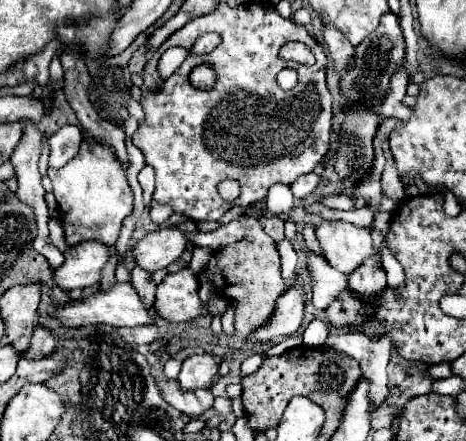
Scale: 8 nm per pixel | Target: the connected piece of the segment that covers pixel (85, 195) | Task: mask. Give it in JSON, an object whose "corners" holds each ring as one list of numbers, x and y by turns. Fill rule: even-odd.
{"corners":[[85,137,79,155,61,169,49,169,47,175,53,183,53,195,63,219,67,245,77,245,85,239,97,239,109,247,115,245,119,181,127,179,125,169,121,169,121,161,113,157,113,149,109,149,109,145,101,145,101,141,93,141,93,137]]}

